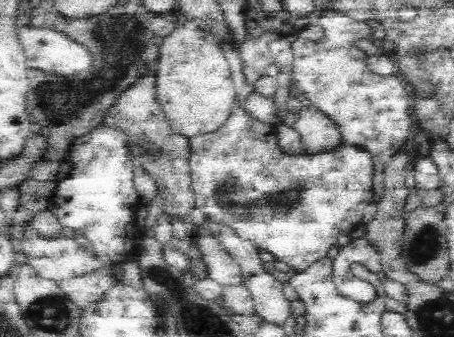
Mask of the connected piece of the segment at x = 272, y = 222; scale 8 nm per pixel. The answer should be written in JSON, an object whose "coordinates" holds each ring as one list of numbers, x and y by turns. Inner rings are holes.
{"coordinates":[[235,98,230,117,220,128,189,139,195,208,212,222,232,227,240,238,254,241,259,249,273,254,275,260,302,272,326,257,340,235,350,235,362,224,364,210,372,204,375,195,374,163,368,151,344,144,335,151,288,156,277,143,275,132,274,126,252,119]]}

